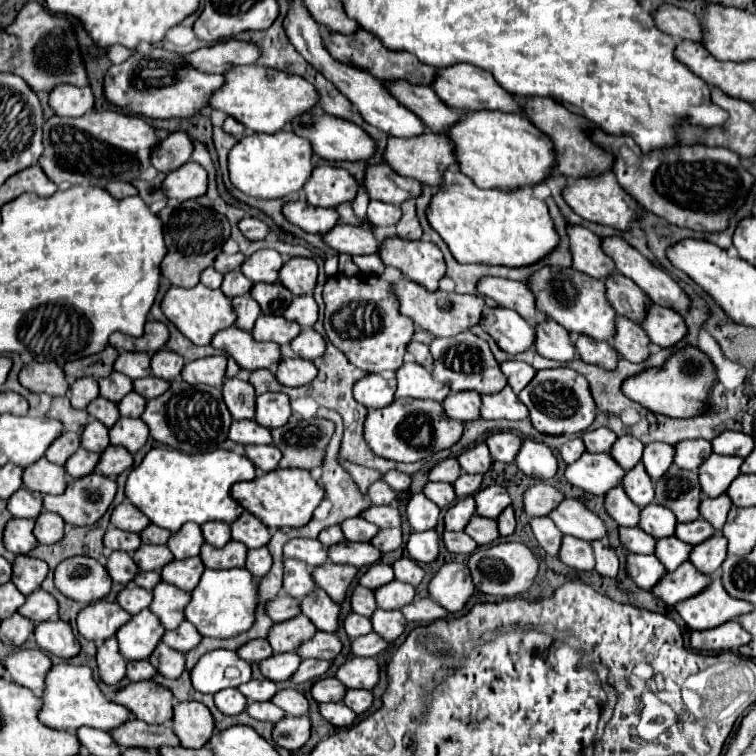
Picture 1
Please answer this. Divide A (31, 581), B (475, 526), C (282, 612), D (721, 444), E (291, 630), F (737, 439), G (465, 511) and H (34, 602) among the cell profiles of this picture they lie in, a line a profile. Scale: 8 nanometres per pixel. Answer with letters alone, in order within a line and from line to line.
A
B
C
D F
E
G
H

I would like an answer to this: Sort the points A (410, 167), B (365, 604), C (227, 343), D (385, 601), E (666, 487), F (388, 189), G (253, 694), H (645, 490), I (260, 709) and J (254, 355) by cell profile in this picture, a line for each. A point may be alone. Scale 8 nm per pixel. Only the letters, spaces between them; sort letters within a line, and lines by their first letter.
A
B
C J
D
E
F
G
H
I

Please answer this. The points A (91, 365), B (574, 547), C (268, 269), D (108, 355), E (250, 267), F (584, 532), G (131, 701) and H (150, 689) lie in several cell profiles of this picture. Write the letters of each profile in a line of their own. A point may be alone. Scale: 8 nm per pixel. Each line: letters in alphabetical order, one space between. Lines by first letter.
A D
B
C E
F
G H

